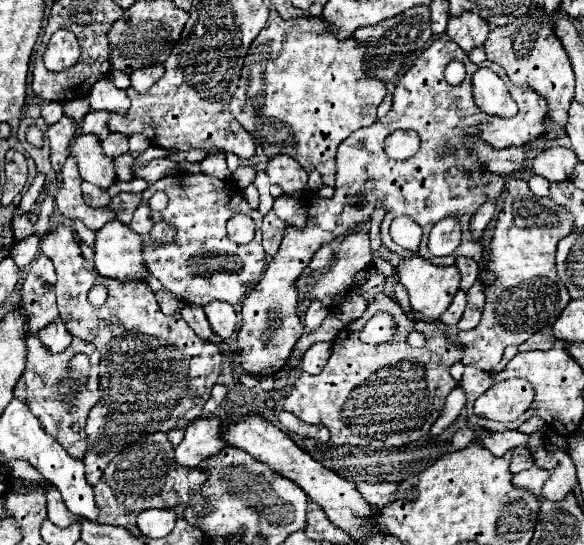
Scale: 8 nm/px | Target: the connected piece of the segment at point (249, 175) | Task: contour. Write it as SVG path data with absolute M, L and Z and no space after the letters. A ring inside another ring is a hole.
M239 166L235 172L233 172L233 180L235 180L235 184L239 186L239 188L245 188L245 186L249 186L251 182L253 182L253 178L255 178L255 168L253 166Z

